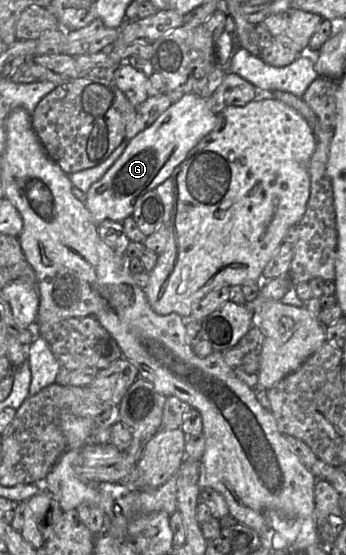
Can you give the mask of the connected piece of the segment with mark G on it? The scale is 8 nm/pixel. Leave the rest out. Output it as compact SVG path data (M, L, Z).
M193 93L185 94L180 100L173 103L147 129L133 137L123 153L106 171L106 173L91 185L86 193L85 206L96 224L109 219L123 222L132 216L136 200L168 179L174 169L186 158L187 153L217 125L218 115L209 106L209 98L202 98Z

